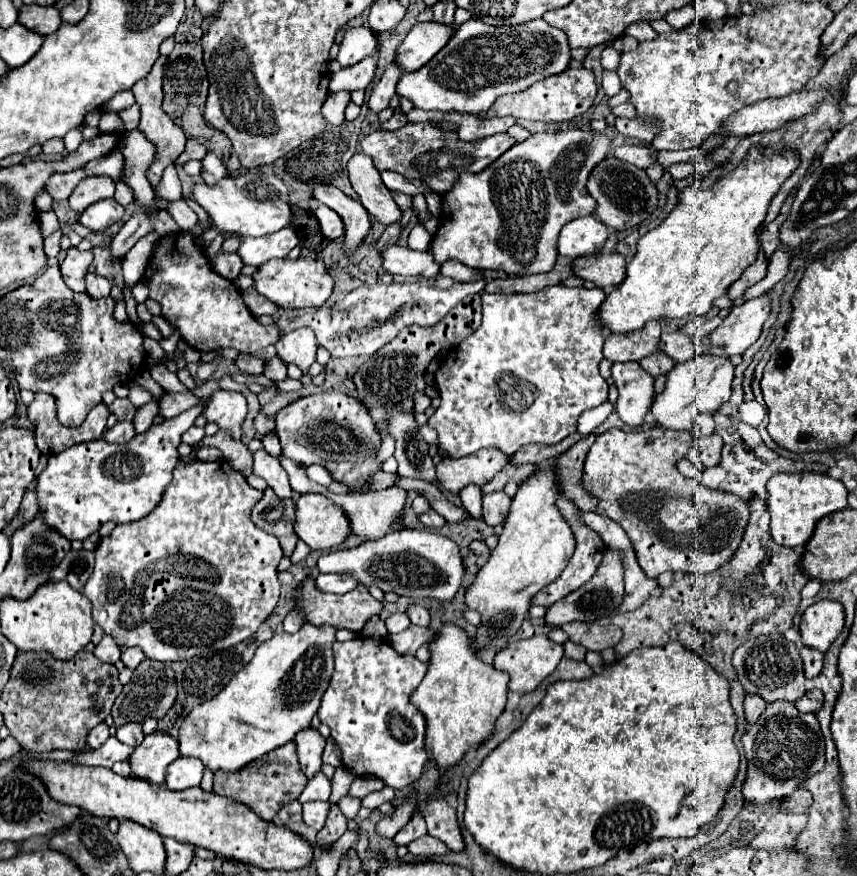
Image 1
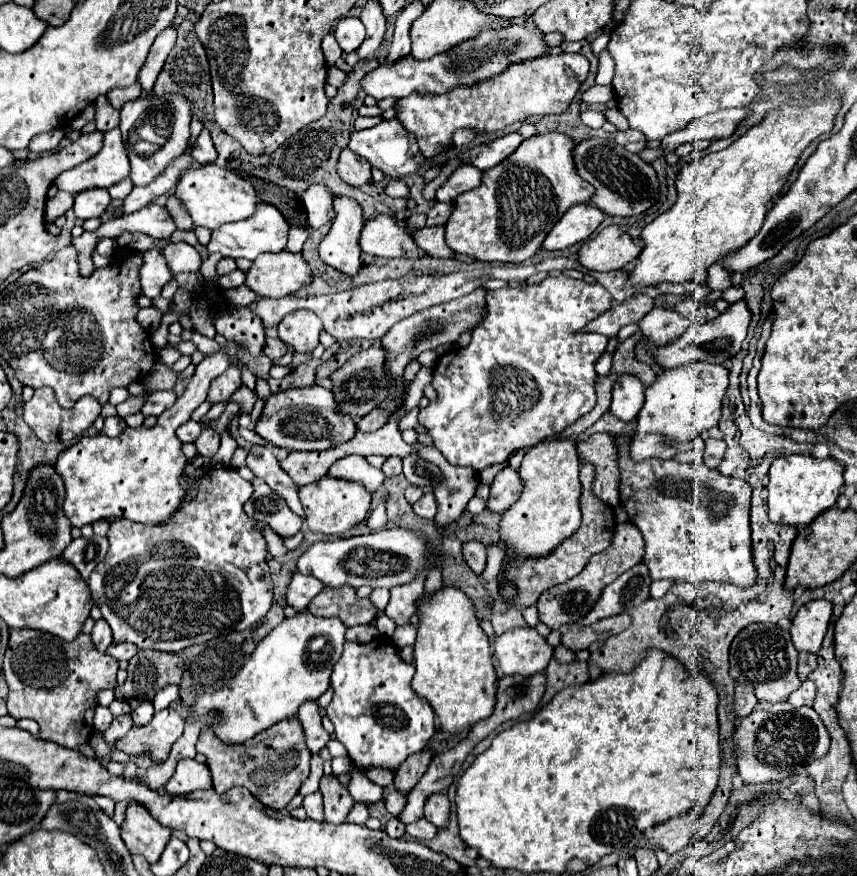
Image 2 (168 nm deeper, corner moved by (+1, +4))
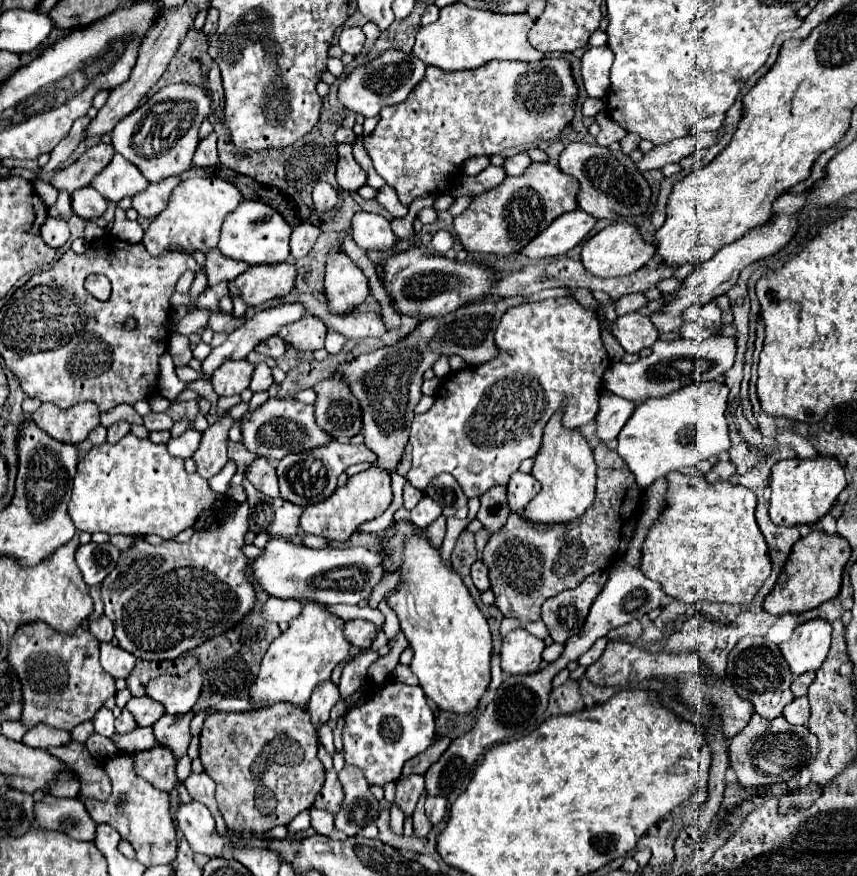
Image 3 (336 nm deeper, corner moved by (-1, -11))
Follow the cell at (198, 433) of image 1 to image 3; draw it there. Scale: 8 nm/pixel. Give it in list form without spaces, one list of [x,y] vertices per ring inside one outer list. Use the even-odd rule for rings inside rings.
[[[188,429],[184,435],[168,441],[168,451],[170,451],[172,457],[190,459],[194,455],[196,447],[200,445],[200,439],[202,439],[202,433],[194,431],[194,429]]]

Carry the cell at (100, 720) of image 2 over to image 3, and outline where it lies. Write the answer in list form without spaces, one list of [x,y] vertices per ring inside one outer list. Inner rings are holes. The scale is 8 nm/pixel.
[[[102,707],[94,715],[94,729],[96,729],[96,733],[100,733],[104,737],[112,737],[114,735],[114,715],[112,715],[112,711]]]

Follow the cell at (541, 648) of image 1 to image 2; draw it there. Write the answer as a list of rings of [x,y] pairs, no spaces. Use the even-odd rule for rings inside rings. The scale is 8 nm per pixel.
[[[524,626],[524,628],[512,628],[496,638],[494,642],[496,658],[500,662],[502,674],[522,674],[532,676],[536,672],[542,672],[550,658],[554,648],[542,638],[536,628]]]

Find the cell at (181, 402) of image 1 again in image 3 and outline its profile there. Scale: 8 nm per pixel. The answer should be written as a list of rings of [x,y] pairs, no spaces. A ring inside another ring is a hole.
[[[150,411],[148,415],[144,415],[144,427],[148,431],[164,431],[164,429],[170,429],[172,423],[174,421],[166,413],[154,413],[154,411]]]

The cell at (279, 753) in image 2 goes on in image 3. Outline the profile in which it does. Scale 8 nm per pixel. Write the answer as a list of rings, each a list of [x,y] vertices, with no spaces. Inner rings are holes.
[[[276,703],[246,713],[212,713],[206,717],[200,733],[200,761],[204,771],[216,781],[216,801],[226,827],[232,831],[266,833],[276,825],[288,825],[298,813],[312,807],[324,783],[324,767],[316,753],[316,731],[306,711],[290,703]]]

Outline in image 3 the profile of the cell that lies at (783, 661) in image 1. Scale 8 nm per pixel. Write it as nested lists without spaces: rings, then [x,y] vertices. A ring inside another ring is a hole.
[[[744,637],[730,651],[726,683],[730,683],[740,697],[750,699],[754,703],[756,713],[762,715],[764,719],[780,717],[782,709],[794,701],[794,695],[790,691],[792,673],[788,671],[788,663],[784,663],[778,645],[766,641],[764,637]]]

